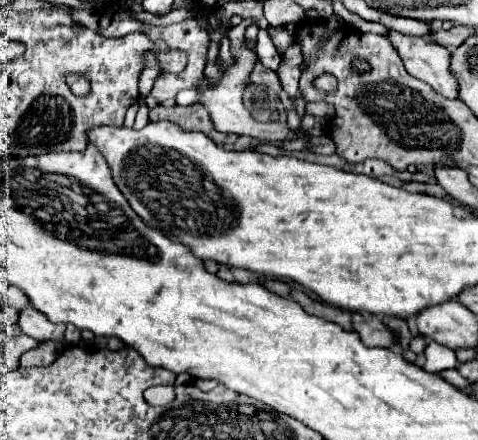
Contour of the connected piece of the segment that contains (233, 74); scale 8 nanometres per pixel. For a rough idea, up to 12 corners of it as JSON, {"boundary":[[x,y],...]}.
{"boundary":[[241,22],[227,33],[233,64],[195,88],[219,132],[259,142],[297,138],[283,122],[257,122],[243,90],[259,56]]}

